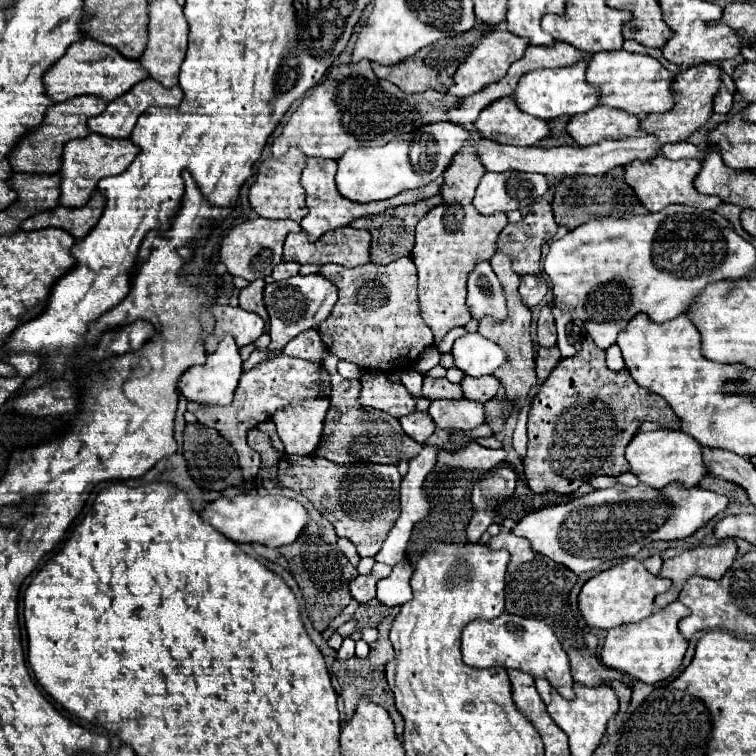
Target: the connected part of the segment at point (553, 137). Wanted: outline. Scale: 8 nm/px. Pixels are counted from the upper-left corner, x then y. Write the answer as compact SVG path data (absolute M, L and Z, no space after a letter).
M556 118L550 122L550 134L538 144L540 148L552 148L552 146L574 146L574 140L564 130L564 118Z

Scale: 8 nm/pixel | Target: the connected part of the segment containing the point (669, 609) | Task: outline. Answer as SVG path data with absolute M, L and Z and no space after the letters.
M676 600L640 622L624 624L624 626L608 630L604 646L602 646L602 654L600 654L604 666L626 672L646 684L654 684L674 676L688 648L686 638L678 632L678 622L688 614L690 614L690 608L686 608L684 604Z

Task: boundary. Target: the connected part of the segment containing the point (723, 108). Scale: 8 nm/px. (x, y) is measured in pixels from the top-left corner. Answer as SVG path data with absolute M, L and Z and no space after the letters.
M722 84L722 88L720 88L718 94L714 96L714 112L716 112L716 114L730 114L732 102L734 102L732 92Z

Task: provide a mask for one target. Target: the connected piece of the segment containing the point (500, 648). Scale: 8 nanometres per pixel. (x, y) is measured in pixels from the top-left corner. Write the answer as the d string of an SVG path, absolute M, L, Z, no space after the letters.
M500 614L494 620L474 620L462 632L464 664L472 668L516 668L534 678L548 678L548 682L568 700L574 698L574 680L570 674L568 656L554 636L552 628L536 618L522 618L516 614Z

